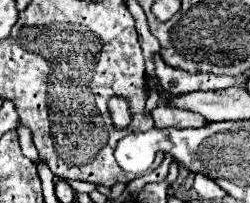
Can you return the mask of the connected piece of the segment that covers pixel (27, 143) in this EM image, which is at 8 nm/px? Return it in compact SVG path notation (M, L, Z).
M17 126L17 134L19 134L19 144L21 144L21 150L27 158L31 158L33 162L39 160L39 154L35 150L35 144L33 144L33 138L31 138L31 130L27 130L25 126Z

